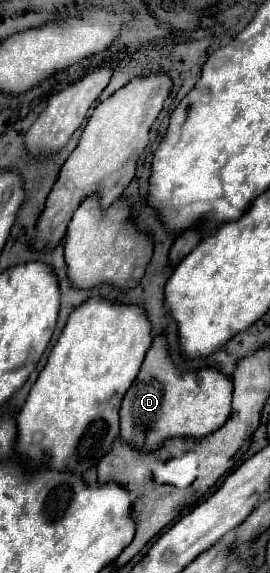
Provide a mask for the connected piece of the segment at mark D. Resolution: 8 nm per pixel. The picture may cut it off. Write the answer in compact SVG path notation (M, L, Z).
M165 335L155 337L153 345L149 347L143 365L139 369L139 375L135 377L133 385L125 393L119 409L121 417L121 439L125 439L131 445L137 445L141 449L153 449L163 439L183 435L183 437L205 437L217 427L225 423L225 419L231 413L231 393L233 393L233 381L229 375L225 375L217 367L207 367L203 373L183 373L175 367L173 359L169 357L169 347Z

